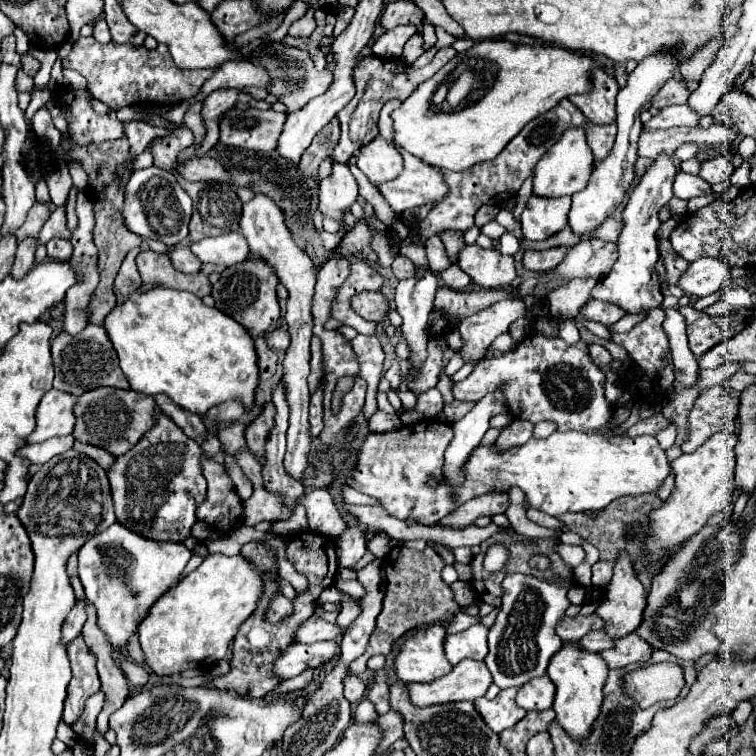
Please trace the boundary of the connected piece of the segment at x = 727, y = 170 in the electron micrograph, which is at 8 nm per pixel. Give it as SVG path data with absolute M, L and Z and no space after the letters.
M718 155L718 157L712 157L712 159L706 159L700 163L700 177L704 181L708 181L710 185L714 183L724 183L730 179L730 175L734 173L734 165L730 163L728 157L724 155Z

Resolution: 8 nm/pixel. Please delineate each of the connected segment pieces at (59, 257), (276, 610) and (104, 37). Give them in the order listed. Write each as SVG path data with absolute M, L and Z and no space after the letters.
M50 239L46 243L46 249L50 261L68 261L72 255L72 245L66 239Z
M276 595L274 599L272 599L272 603L270 603L270 609L268 609L268 621L270 623L278 623L278 621L282 621L286 615L290 615L292 613L292 603L290 603L290 599L286 599L284 595Z
M98 19L94 25L94 39L100 43L108 43L110 41L110 31L106 25L106 19Z

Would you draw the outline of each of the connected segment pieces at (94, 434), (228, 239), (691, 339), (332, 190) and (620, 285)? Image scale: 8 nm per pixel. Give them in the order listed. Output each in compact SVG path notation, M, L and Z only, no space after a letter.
M100 387L94 391L86 391L78 397L74 405L76 425L72 431L72 437L82 443L90 443L96 447L102 447L110 451L110 455L120 457L130 451L132 445L136 445L146 431L150 431L156 423L154 411L158 415L158 407L152 397L144 393L136 393L132 389L114 389L114 387Z
M226 233L220 237L212 237L212 239L194 243L192 253L202 263L230 267L230 265L242 263L250 255L250 249L248 249L248 243L242 233Z
M680 309L680 313L686 317L686 335L694 357L704 355L704 351L712 349L720 341L730 339L748 325L748 323L740 323L740 327L730 327L724 325L726 323L724 317L708 317L706 313L696 309Z
M344 163L332 165L330 177L326 177L320 183L320 211L322 215L328 215L336 221L342 223L342 235L348 233L344 221L342 221L342 209L348 209L356 199L358 199L358 185L356 179L352 177L350 169Z
M660 155L654 165L644 173L640 183L634 187L626 207L624 207L624 229L618 237L618 261L614 263L610 275L606 275L602 281L596 283L592 289L592 299L602 299L606 303L618 305L626 313L648 313L650 309L660 307L664 295L660 289L660 279L656 273L656 261L658 255L658 241L656 231L660 227L658 211L668 205L672 199L672 183L678 169L668 159L668 155Z

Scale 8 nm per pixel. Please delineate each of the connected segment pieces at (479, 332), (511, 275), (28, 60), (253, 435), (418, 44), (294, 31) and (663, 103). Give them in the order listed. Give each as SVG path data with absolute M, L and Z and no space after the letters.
M500 301L494 303L492 307L466 317L460 325L458 331L464 339L462 349L458 351L464 359L464 363L476 363L478 359L484 357L486 347L502 333L508 331L508 327L518 319L524 317L526 313L524 301Z
M476 243L460 249L456 265L486 289L500 289L516 279L514 257L502 255L498 249L482 249Z
M24 53L24 55L22 55L22 69L24 69L24 73L28 73L30 77L34 77L36 71L40 69L40 61L36 61L30 53Z
M268 401L262 407L260 415L252 423L248 423L248 427L244 431L244 439L248 443L248 449L252 449L260 457L262 463L264 463L264 443L266 443L266 437L272 429L272 419L274 419L274 405L272 405L272 401Z
M412 35L410 39L408 39L408 43L404 45L404 53L400 55L400 61L404 63L404 65L412 65L420 55L422 55L422 37L420 35Z
M310 11L310 13L306 13L302 19L298 19L298 21L294 21L294 23L290 25L288 35L292 35L292 37L308 37L308 35L314 31L314 27L316 27L316 23L314 23L314 13Z
M674 77L668 83L664 83L664 87L652 99L652 107L662 109L662 107L668 107L668 105L682 105L682 103L686 103L688 97L690 97L690 91L686 89L686 85L680 79Z

